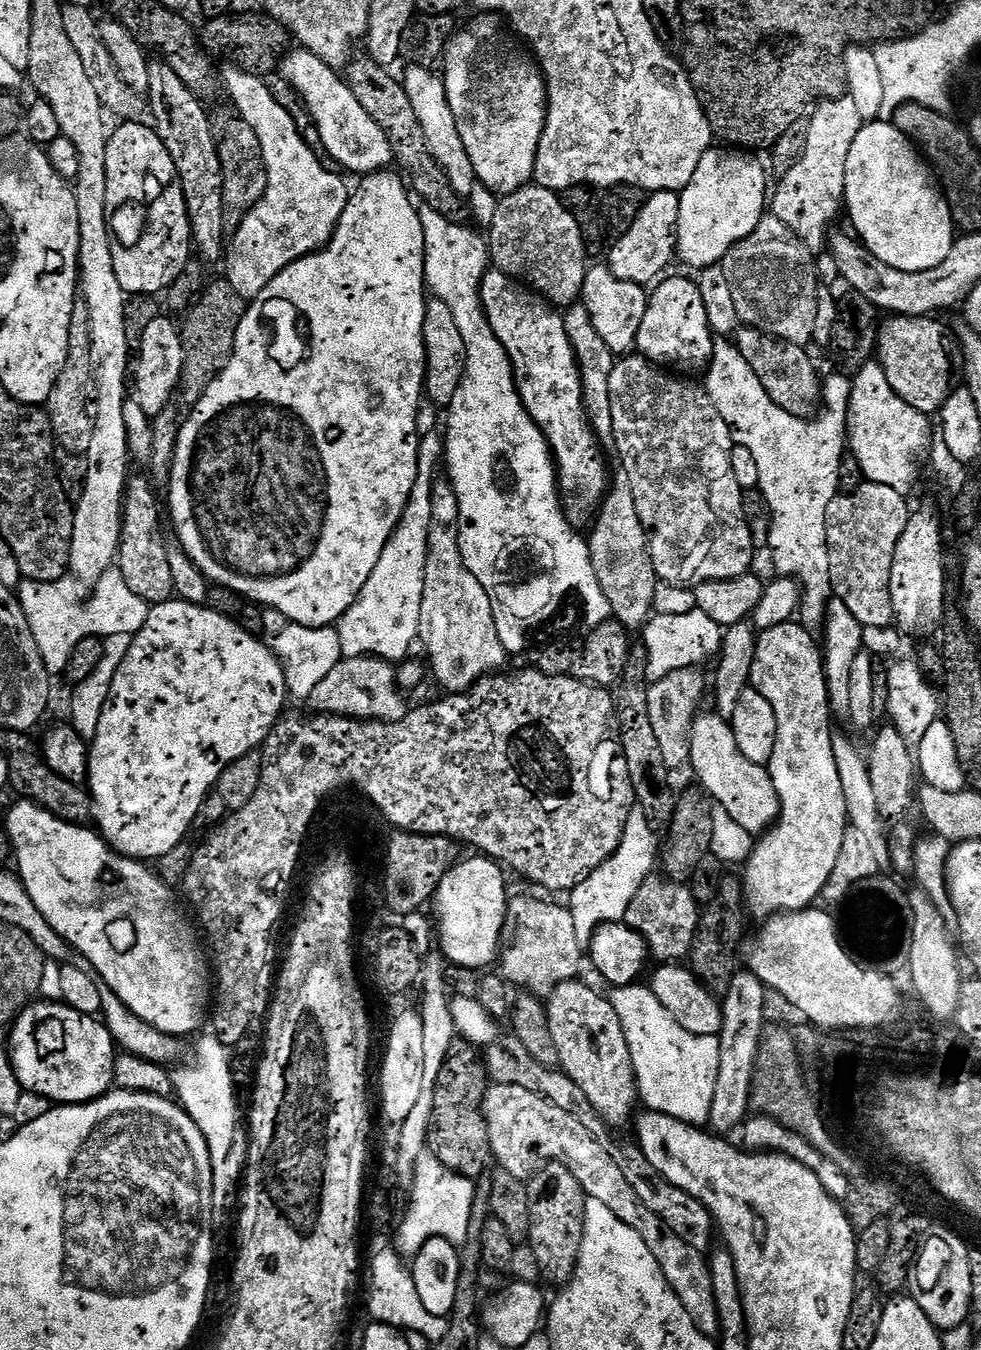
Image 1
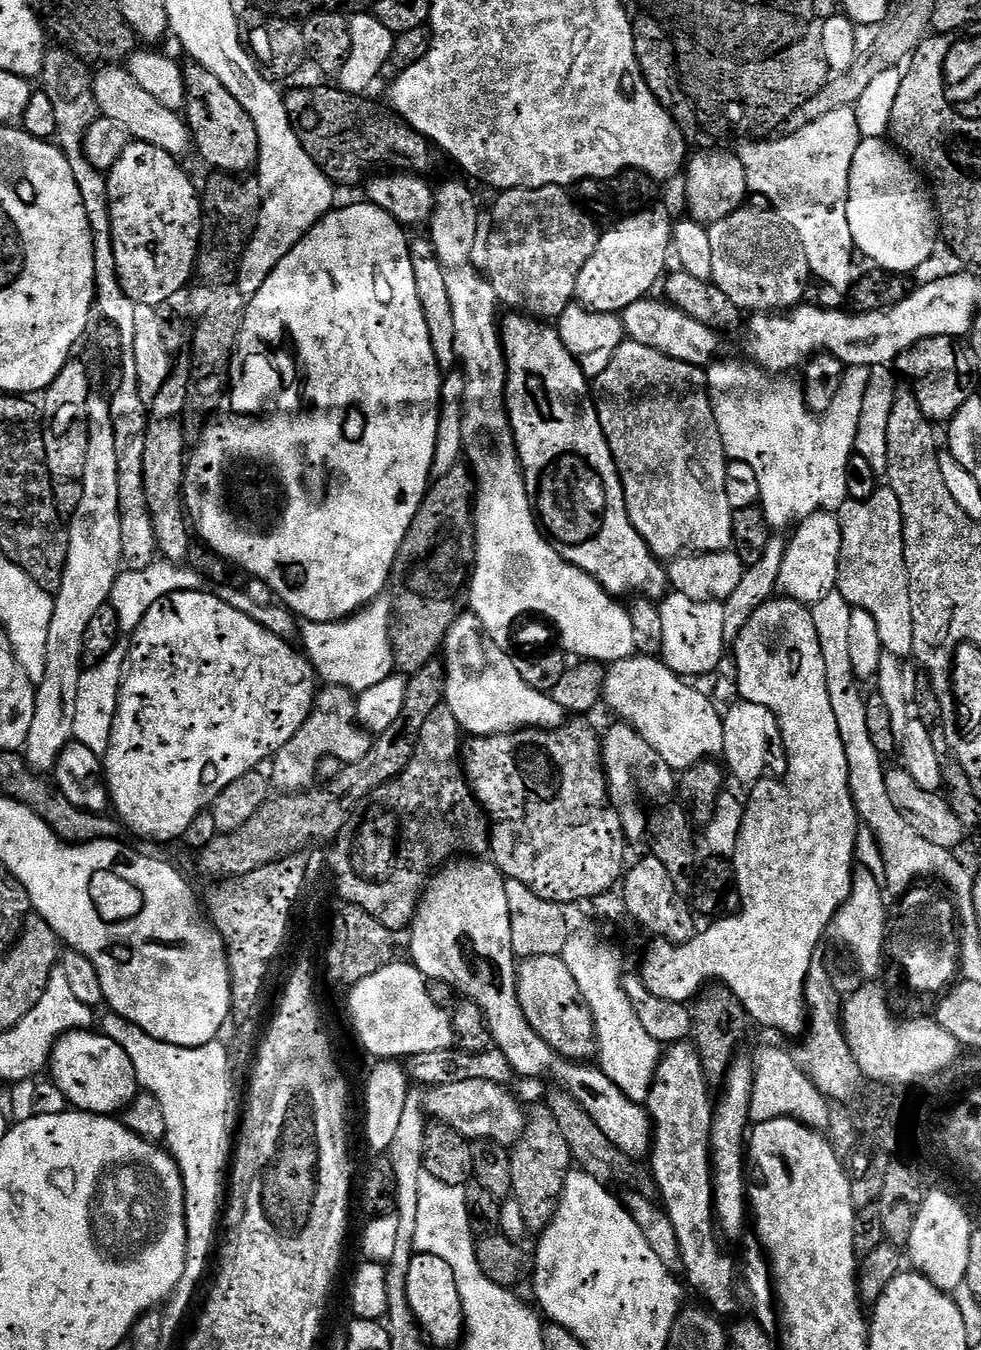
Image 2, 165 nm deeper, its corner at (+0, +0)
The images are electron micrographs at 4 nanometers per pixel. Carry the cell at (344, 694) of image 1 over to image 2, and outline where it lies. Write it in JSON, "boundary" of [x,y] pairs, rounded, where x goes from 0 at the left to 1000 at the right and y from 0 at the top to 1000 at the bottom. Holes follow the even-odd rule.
{"boundary":[[[329,509],[323,513],[320,524],[321,527],[314,530],[304,543],[281,557],[276,564],[275,578],[284,586],[302,588],[316,584],[321,580],[324,564],[332,561],[343,561],[349,566],[360,566],[368,564],[379,554],[380,546],[364,536],[363,516],[355,510]]]}

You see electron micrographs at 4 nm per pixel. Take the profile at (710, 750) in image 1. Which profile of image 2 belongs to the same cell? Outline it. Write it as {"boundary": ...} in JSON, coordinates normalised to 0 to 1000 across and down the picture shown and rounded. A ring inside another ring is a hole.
{"boundary":[[[643,486],[640,489],[627,490],[616,499],[614,512],[615,521],[620,521],[629,527],[631,533],[647,540],[653,547],[671,559],[676,564],[690,573],[713,566],[715,563],[730,561],[738,556],[738,534],[735,528],[725,518],[717,516],[705,510],[704,506],[698,505],[677,492],[676,488],[668,486]]]}

